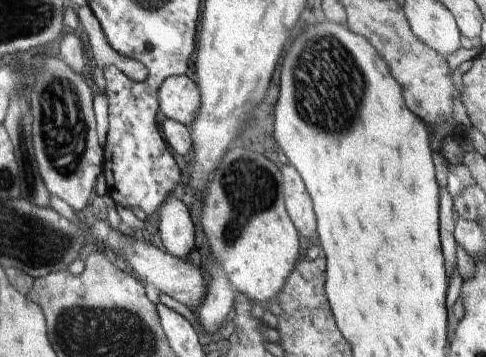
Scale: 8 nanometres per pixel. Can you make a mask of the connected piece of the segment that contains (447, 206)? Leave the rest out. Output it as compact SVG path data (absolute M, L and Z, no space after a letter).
M447 188L439 192L439 240L441 240L441 252L443 252L443 258L445 258L445 274L447 274L447 280L457 264L457 242L455 242L455 236L453 236L453 228L455 228L455 208L453 208L453 202L447 194Z

